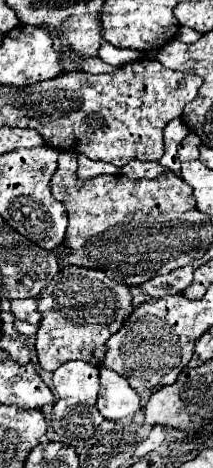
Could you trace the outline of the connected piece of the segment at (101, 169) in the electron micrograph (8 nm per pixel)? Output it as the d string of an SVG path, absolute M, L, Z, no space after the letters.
M79 155L79 169L77 169L77 179L87 181L99 175L117 175L120 173L119 167L112 163L101 163L101 161L91 161L89 157Z

